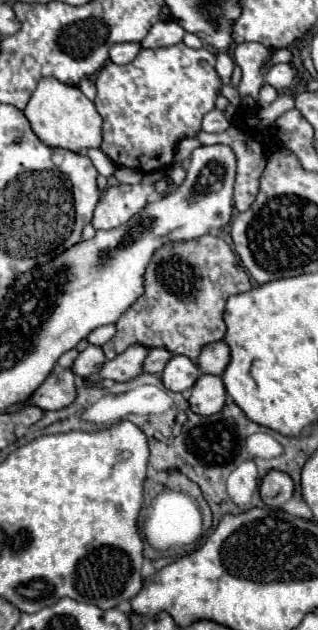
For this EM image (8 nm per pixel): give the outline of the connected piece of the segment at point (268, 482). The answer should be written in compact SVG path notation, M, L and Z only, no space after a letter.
M271 470L267 472L267 476L261 480L259 486L259 496L261 500L271 506L271 508L279 508L281 504L285 504L291 496L293 496L293 480L279 470Z

